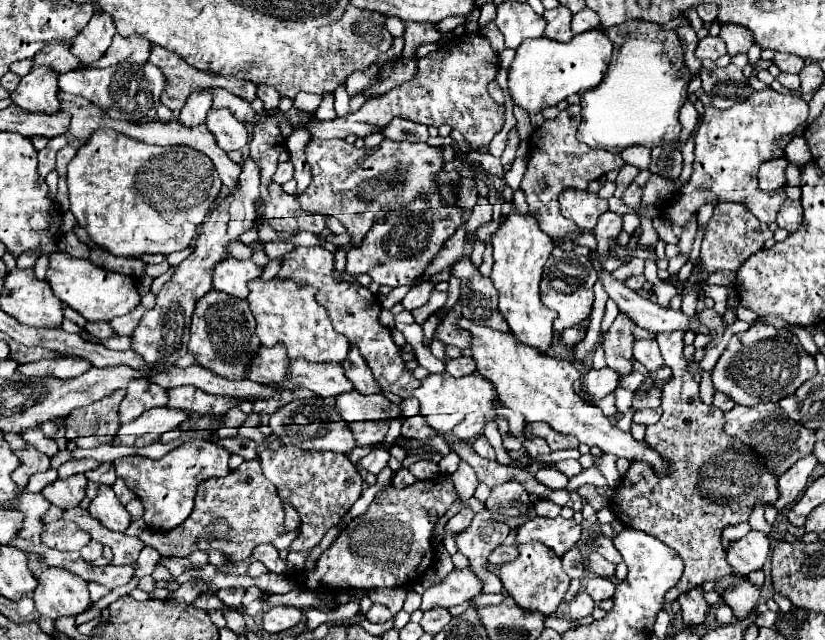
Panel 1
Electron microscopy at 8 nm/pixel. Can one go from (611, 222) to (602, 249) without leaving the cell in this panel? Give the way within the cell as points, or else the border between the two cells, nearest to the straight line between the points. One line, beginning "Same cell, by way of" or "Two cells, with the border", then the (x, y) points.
Same cell, by way of (604, 235)

